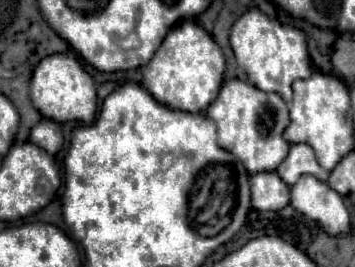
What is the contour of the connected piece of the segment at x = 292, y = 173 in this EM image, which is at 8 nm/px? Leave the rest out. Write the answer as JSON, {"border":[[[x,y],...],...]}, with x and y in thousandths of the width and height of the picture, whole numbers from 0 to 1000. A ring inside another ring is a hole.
{"border":[[[859,532],[820,539],[803,607],[792,607],[792,622],[780,629],[780,652],[814,697],[825,697],[825,682],[837,682],[837,667],[848,652],[882,652],[887,667],[904,667],[904,674],[921,674],[921,659],[927,659],[927,644],[899,622],[899,607],[882,577],[882,554]]]}

